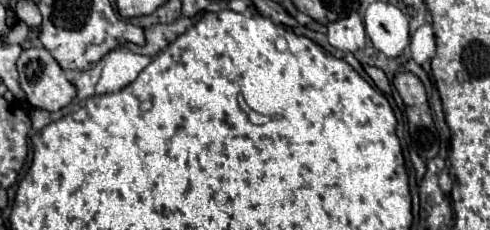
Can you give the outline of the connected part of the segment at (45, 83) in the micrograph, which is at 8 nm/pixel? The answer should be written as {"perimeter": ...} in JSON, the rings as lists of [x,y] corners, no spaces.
{"perimeter":[[[44,47],[24,49],[16,61],[18,81],[26,93],[26,101],[44,111],[60,111],[66,107],[76,91],[66,79],[62,67]]]}

